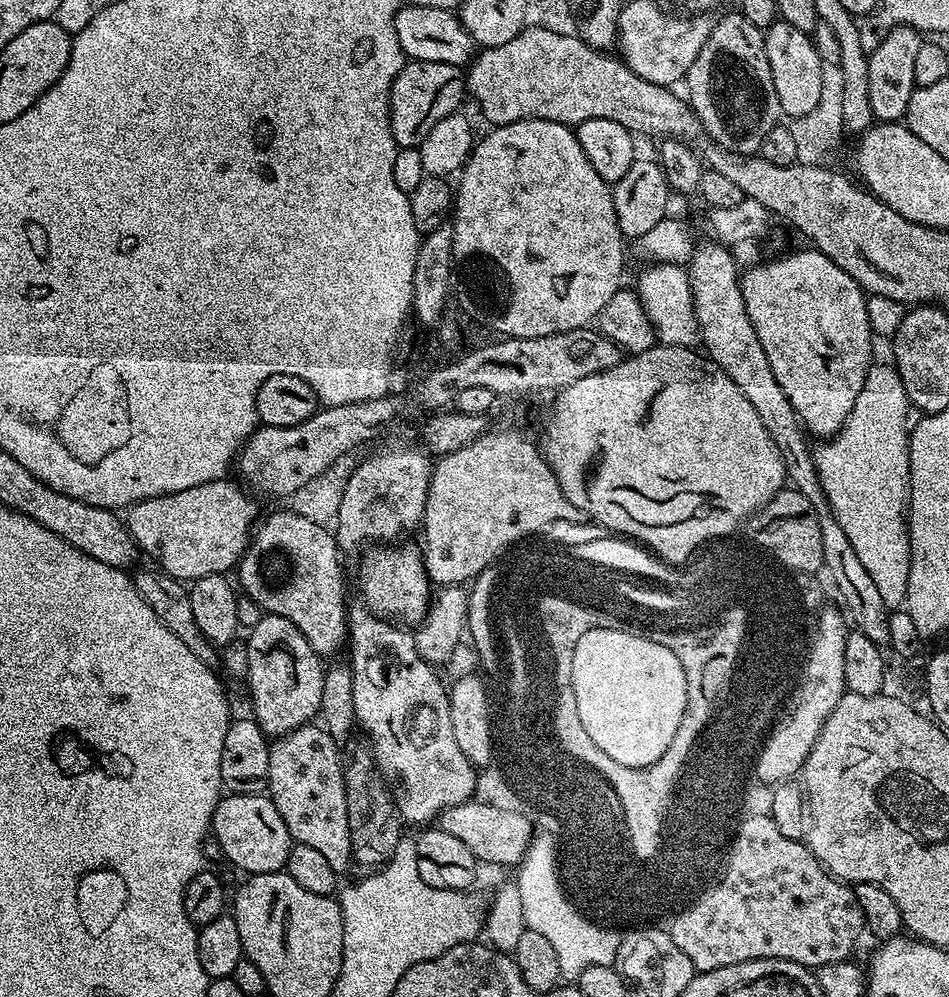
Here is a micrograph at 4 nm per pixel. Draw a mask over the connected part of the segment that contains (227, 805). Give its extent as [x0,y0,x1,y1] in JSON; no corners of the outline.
[211,794,293,874]

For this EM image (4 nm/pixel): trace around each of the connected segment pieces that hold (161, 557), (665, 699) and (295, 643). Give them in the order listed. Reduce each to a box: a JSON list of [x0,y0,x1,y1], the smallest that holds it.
[[126,479,258,582],[574,629,687,766],[246,614,326,738]]

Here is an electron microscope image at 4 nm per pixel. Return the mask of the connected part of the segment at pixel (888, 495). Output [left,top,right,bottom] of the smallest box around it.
[815,363,912,610]

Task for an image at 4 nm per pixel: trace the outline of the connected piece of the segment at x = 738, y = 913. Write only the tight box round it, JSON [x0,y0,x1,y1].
[670,818,865,972]

